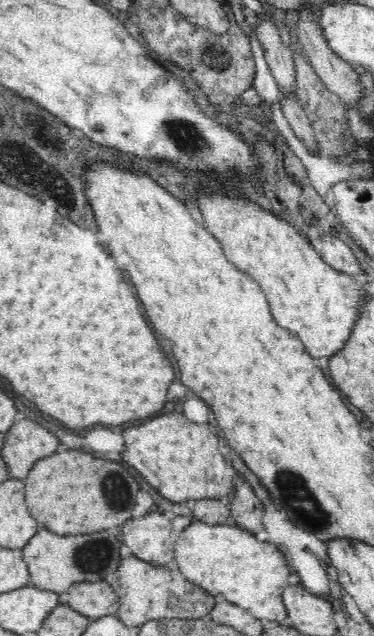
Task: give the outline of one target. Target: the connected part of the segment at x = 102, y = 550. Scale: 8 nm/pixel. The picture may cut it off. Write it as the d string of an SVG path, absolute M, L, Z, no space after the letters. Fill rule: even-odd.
M40 527L25 543L25 547L22 547L21 555L29 570L31 586L40 590L54 591L65 597L73 583L103 580L112 570L112 566L117 566L120 557L115 545L117 545L117 537L111 531L75 537L75 535L60 536L47 528Z

